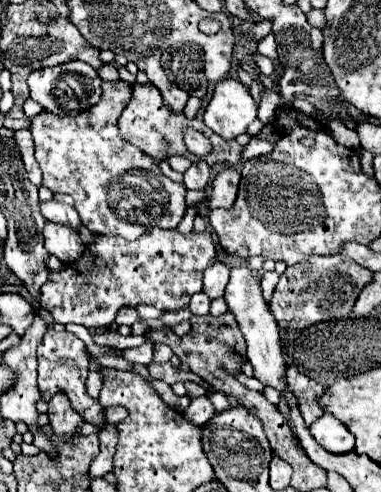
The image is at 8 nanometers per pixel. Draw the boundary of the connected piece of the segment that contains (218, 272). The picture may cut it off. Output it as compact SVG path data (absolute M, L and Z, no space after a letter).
M215 263L205 271L205 281L203 281L203 293L213 301L223 297L225 285L229 281L229 267L223 263Z

